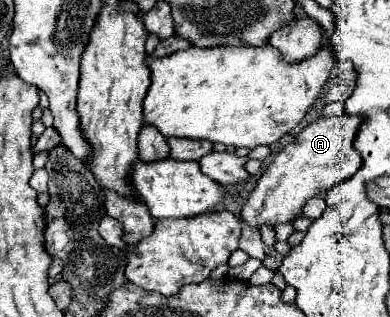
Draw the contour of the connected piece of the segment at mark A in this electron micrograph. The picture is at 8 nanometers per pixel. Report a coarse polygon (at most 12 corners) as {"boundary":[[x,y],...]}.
{"boundary":[[360,117],[304,127],[242,207],[256,229],[300,217],[308,199],[360,169]]}

